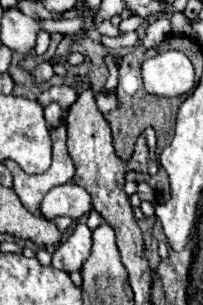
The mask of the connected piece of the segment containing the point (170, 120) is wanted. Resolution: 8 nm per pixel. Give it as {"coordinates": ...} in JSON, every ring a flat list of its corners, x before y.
{"coordinates":[[136,46,134,52,130,52,128,56,122,58,120,62,120,84,118,84,118,108,106,114,106,122,112,128,112,136,114,136,114,150,116,156,120,160,130,160,132,152,134,152,134,144,136,138,144,132,146,126,152,126,156,130,156,138,158,138,158,152,162,152,162,148,166,148,166,144,170,144,170,136,174,136,174,116,178,112,178,106,182,104,184,96,180,98,160,98,154,94,148,94,144,90,144,82,140,76,140,66,146,58,154,56,158,50,150,48,146,50,144,46]]}

